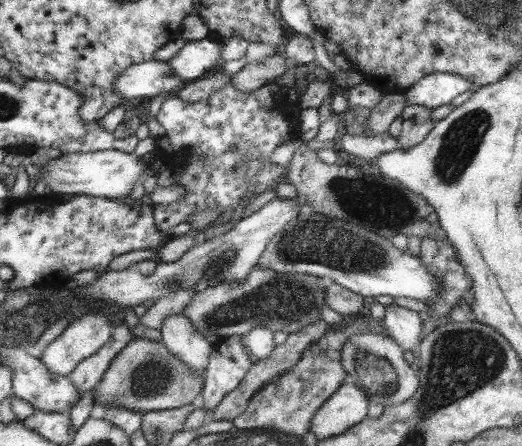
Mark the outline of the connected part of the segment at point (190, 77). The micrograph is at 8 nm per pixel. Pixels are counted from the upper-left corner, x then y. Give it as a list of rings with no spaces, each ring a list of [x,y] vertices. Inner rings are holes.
[[[214,34],[197,41],[187,41],[166,63],[175,77],[185,82],[194,81],[219,67],[219,50],[223,41],[225,39]]]

